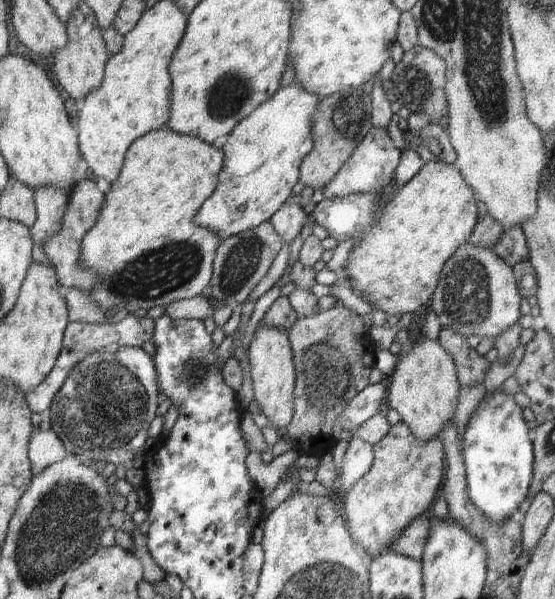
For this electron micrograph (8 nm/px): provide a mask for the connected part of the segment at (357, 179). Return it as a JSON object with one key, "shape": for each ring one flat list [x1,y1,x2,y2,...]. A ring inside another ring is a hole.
{"shape":[[372,127,362,139,352,155,344,162,340,171,323,187,326,199,341,198,350,194,367,194,375,196,382,192,395,178,395,169,398,167,401,151,396,148,388,131]]}

